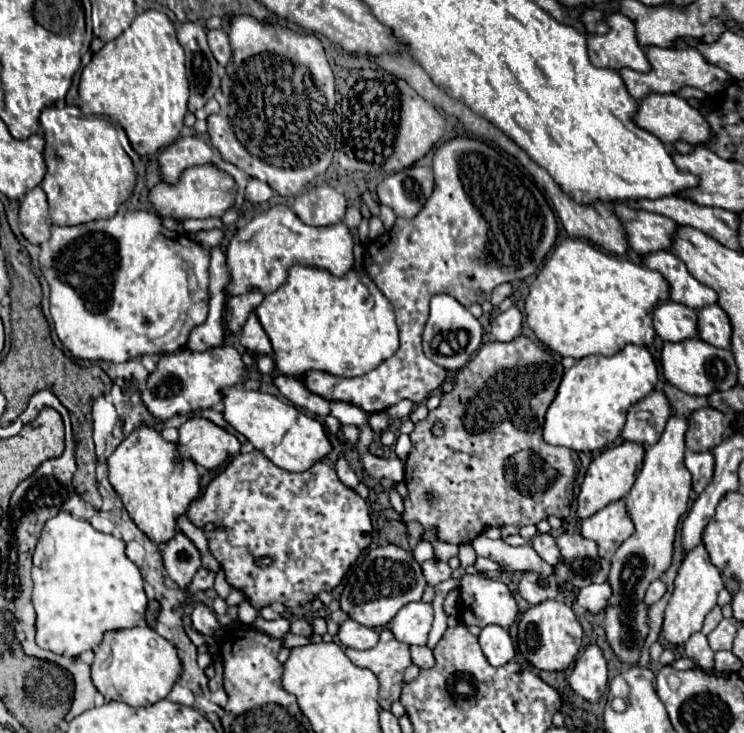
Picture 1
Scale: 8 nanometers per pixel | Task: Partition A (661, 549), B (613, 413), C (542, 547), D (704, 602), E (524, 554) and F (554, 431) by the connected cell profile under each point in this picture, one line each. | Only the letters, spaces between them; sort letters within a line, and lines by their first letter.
A
B F
C
D
E

